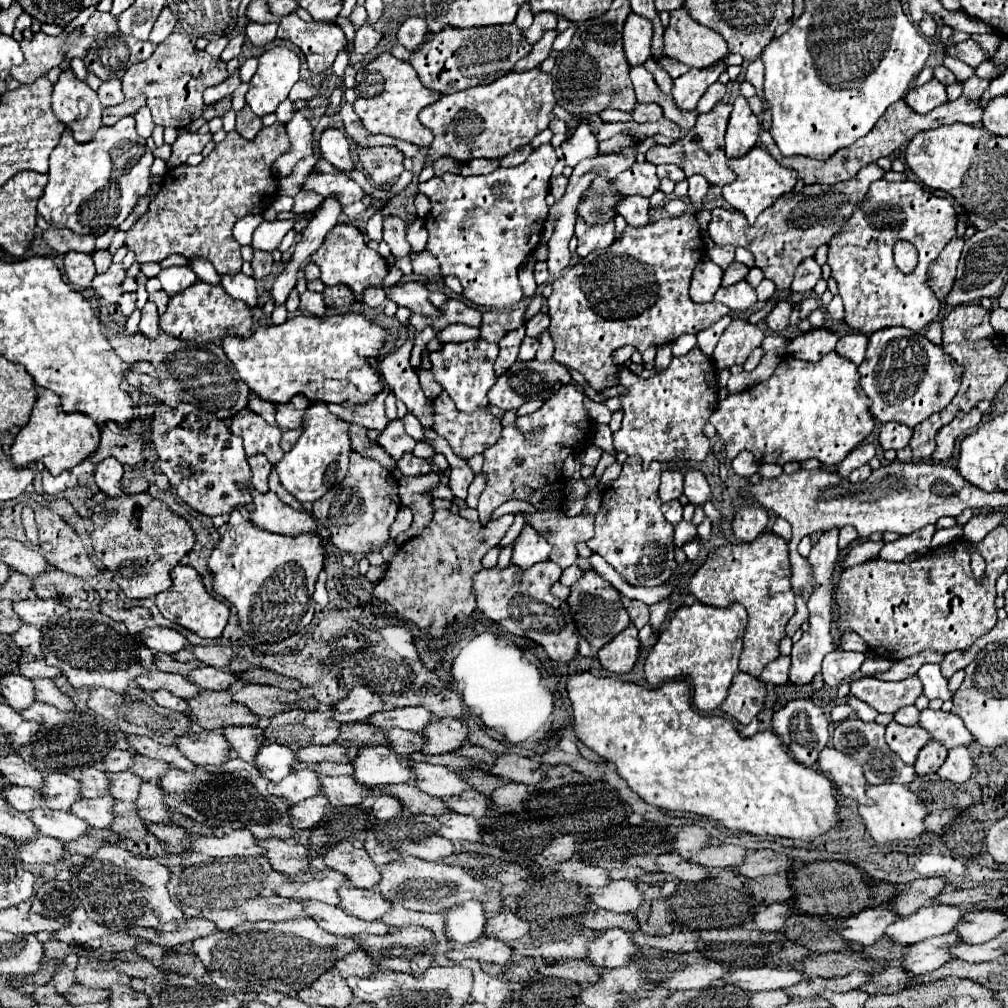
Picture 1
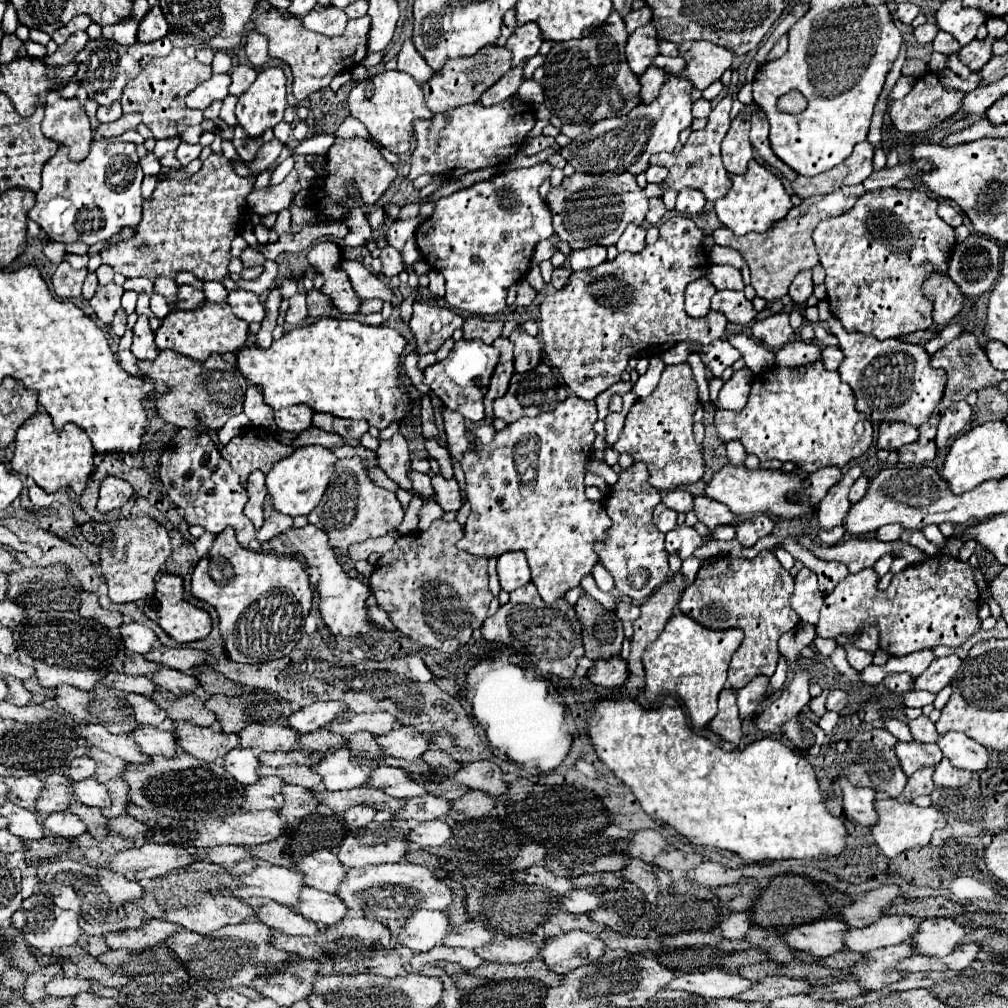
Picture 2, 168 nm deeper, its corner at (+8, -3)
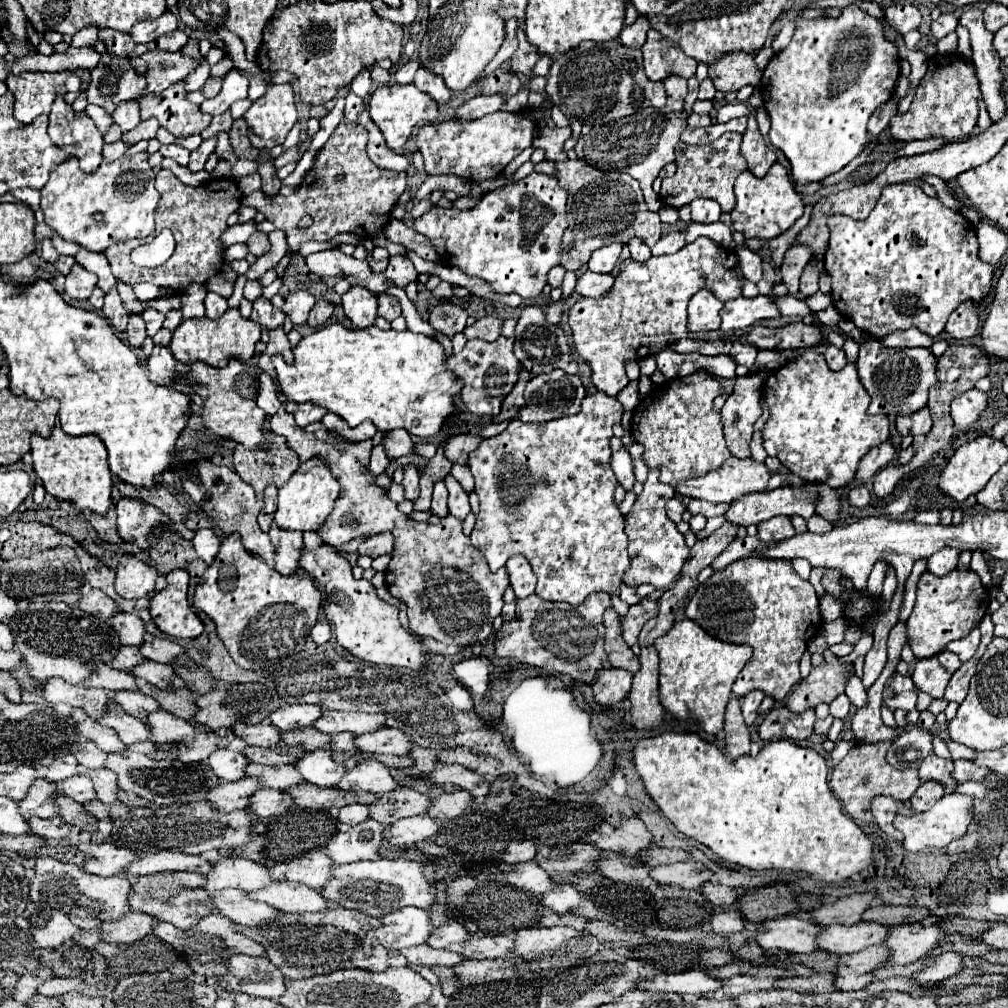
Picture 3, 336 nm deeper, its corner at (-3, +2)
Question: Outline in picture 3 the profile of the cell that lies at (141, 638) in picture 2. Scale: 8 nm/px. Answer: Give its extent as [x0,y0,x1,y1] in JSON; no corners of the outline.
[109,612,145,646]

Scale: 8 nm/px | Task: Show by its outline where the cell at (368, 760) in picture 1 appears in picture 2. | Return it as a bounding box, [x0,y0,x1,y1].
[312,749,370,791]

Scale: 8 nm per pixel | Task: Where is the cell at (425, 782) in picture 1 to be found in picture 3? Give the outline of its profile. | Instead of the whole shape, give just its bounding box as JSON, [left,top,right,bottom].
[337,760,403,794]

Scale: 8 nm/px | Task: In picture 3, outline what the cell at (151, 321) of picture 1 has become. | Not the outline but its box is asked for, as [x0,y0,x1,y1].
[147,344,187,384]

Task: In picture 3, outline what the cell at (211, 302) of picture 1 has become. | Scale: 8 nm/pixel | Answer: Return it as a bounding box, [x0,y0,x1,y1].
[169,308,261,366]

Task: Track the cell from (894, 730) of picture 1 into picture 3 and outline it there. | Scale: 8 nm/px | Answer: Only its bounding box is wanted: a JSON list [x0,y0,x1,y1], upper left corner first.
[919,754,957,790]

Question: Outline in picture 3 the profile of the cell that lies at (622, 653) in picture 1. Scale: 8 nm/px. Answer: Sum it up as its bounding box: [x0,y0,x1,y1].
[593,668,633,704]

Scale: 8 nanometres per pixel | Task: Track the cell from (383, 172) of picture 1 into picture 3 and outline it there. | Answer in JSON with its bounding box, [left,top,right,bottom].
[243,122,407,250]

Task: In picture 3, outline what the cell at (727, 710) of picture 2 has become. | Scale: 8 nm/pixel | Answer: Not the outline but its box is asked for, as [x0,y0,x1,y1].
[725,696,749,758]

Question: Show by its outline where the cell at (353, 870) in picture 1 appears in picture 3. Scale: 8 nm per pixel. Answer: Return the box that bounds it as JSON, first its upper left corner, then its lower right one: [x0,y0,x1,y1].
[285,850,335,890]

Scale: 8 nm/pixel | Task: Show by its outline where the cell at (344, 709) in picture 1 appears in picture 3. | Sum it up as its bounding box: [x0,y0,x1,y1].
[269,704,323,732]

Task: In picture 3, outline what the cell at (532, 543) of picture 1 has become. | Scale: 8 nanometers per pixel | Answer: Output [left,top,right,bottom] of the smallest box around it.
[507,556,537,598]

